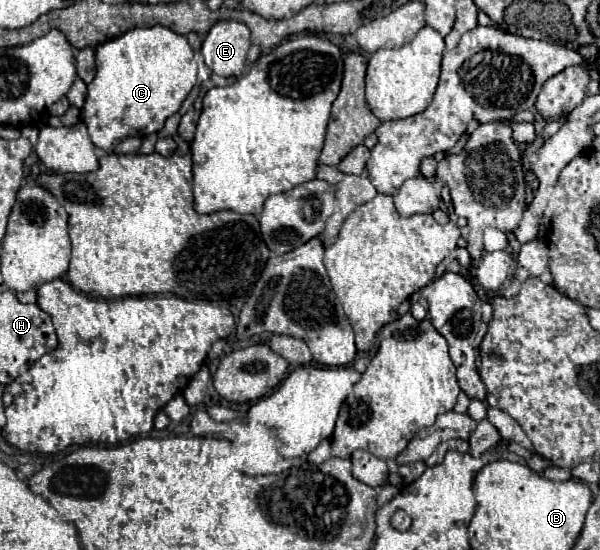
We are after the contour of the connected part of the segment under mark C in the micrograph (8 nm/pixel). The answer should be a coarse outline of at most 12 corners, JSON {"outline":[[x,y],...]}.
{"outline":[[164,26],[96,50],[82,116],[94,146],[160,132],[196,86]]}

